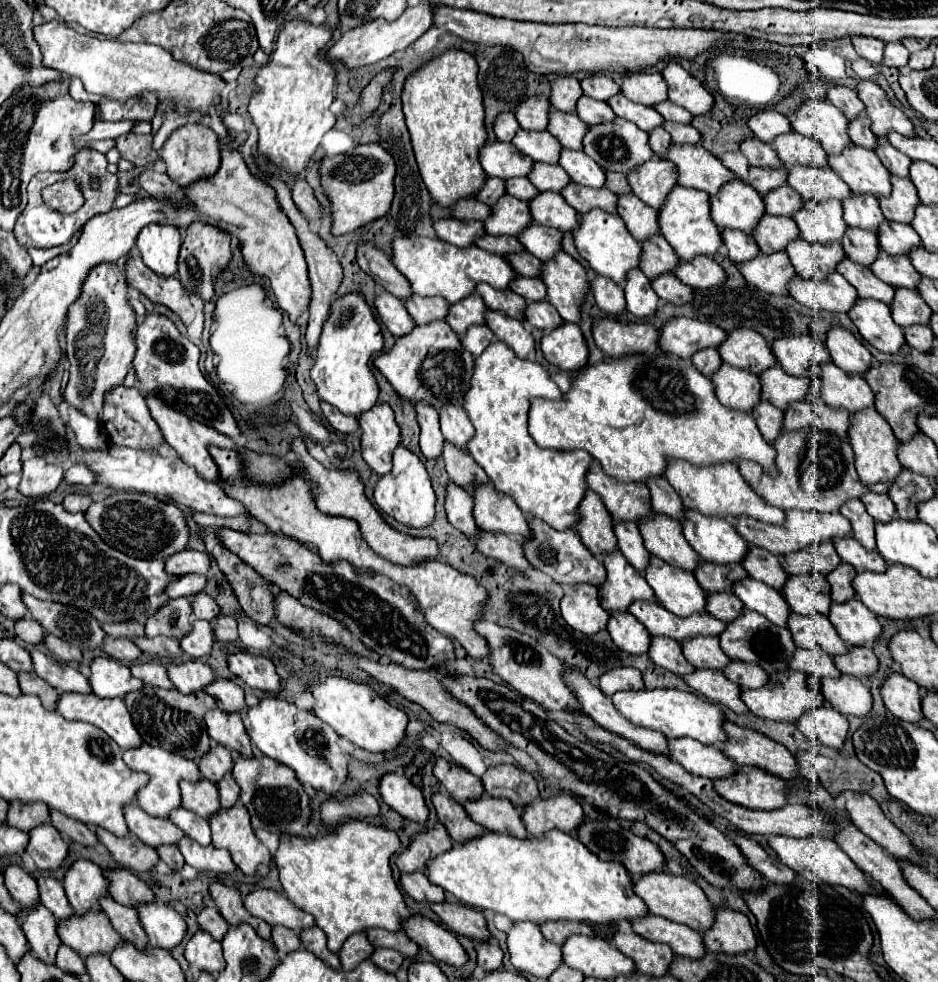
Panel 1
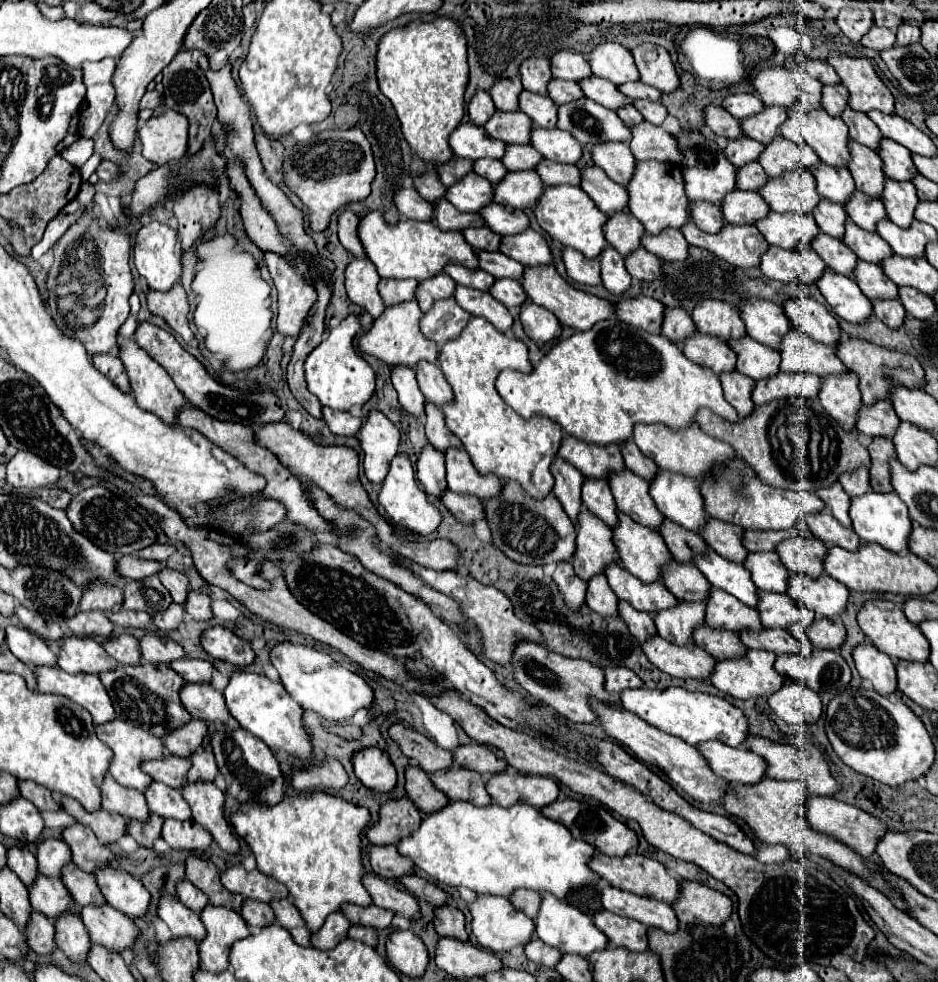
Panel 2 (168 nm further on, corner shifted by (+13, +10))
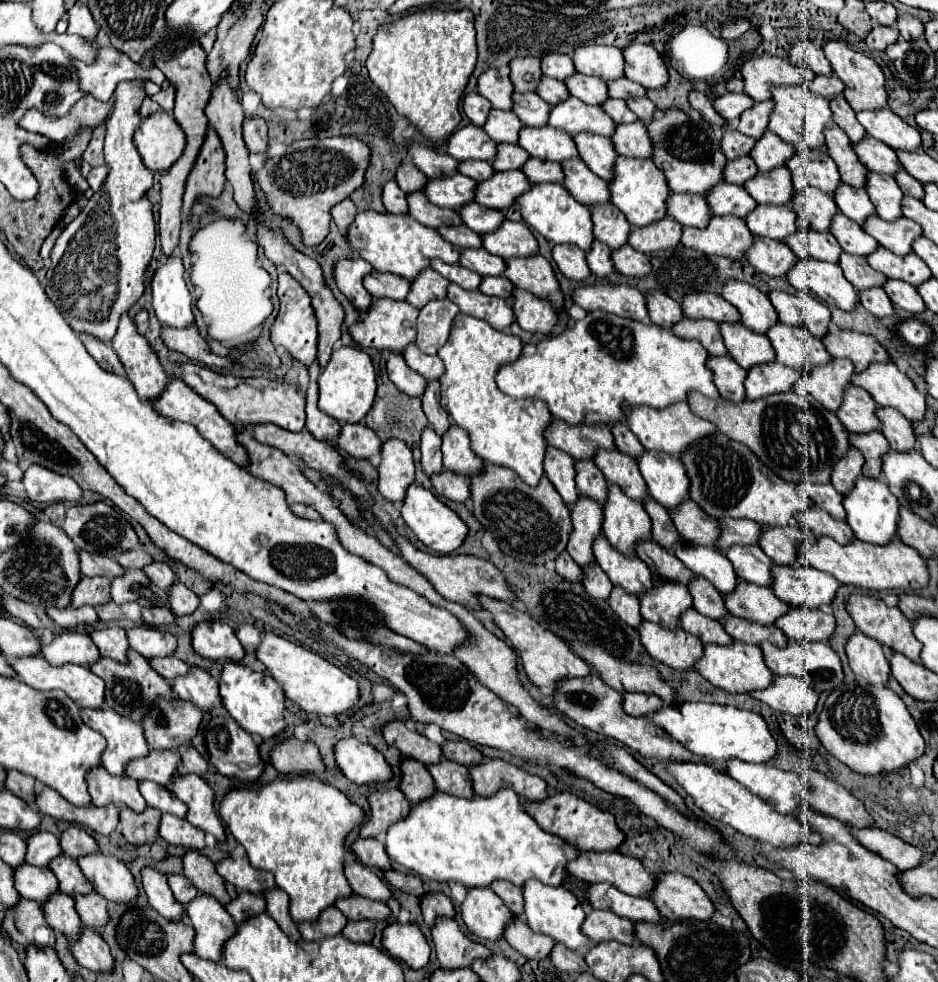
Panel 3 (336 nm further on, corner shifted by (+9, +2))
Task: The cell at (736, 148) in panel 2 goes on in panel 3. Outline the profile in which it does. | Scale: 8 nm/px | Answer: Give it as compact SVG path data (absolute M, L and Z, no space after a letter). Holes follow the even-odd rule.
M728 125L728 129L724 129L724 137L722 137L722 151L726 155L726 159L738 159L738 157L746 157L750 155L750 151L754 149L756 141L750 137L744 137L742 133L738 133L734 129L734 125Z

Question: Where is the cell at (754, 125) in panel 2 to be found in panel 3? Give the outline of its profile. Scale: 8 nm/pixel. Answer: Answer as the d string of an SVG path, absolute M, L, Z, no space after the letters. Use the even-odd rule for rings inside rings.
M764 101L764 103L756 103L752 109L744 111L742 117L740 117L740 123L738 123L738 131L742 135L748 135L752 139L760 139L768 127L768 121L770 121L770 113L774 109L774 103L772 101Z

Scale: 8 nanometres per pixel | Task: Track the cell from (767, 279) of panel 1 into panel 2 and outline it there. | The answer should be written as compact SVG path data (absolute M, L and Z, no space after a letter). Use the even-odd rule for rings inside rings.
M686 223L682 227L682 233L688 245L708 249L738 267L758 265L762 253L768 249L766 239L762 233L758 233L758 229L754 229L754 225L726 223L718 233L712 235L698 229L694 223Z

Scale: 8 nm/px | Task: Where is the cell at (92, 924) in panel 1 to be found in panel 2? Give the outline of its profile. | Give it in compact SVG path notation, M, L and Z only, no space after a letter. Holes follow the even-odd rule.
M38 875L34 879L34 885L28 885L28 893L32 909L44 913L50 919L56 919L64 911L76 913L76 905L58 877Z

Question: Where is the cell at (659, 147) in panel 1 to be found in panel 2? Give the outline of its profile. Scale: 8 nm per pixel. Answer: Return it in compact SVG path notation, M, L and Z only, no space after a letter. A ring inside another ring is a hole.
M624 105L624 107L620 107L620 109L616 109L616 113L618 113L618 117L630 127L630 125L636 125L638 121L644 121L644 117L632 107L632 105Z

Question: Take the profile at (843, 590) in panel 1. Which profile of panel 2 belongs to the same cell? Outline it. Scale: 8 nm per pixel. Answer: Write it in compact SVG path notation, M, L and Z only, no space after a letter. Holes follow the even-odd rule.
M798 535L788 541L780 541L776 553L790 571L806 573L810 577L818 577L824 571L822 557L826 555L826 545L812 535Z

